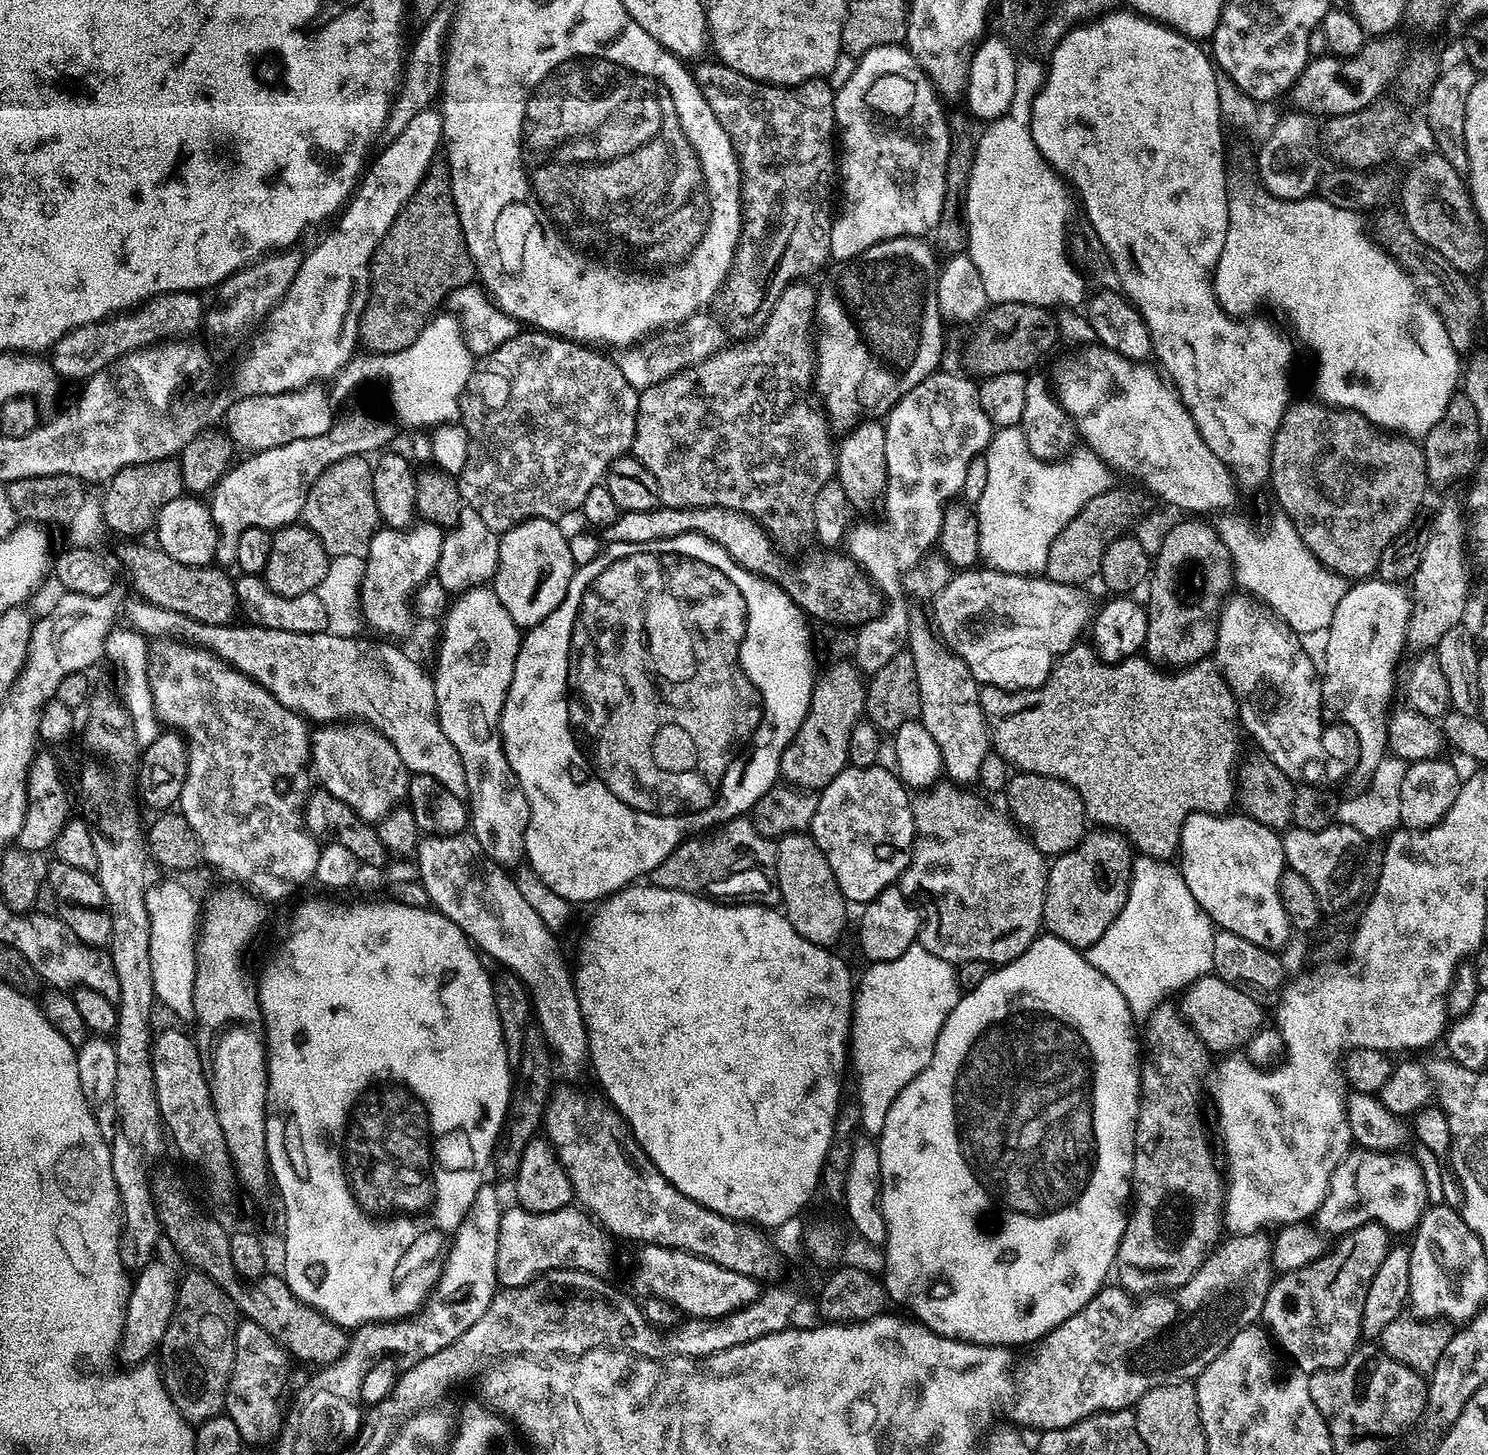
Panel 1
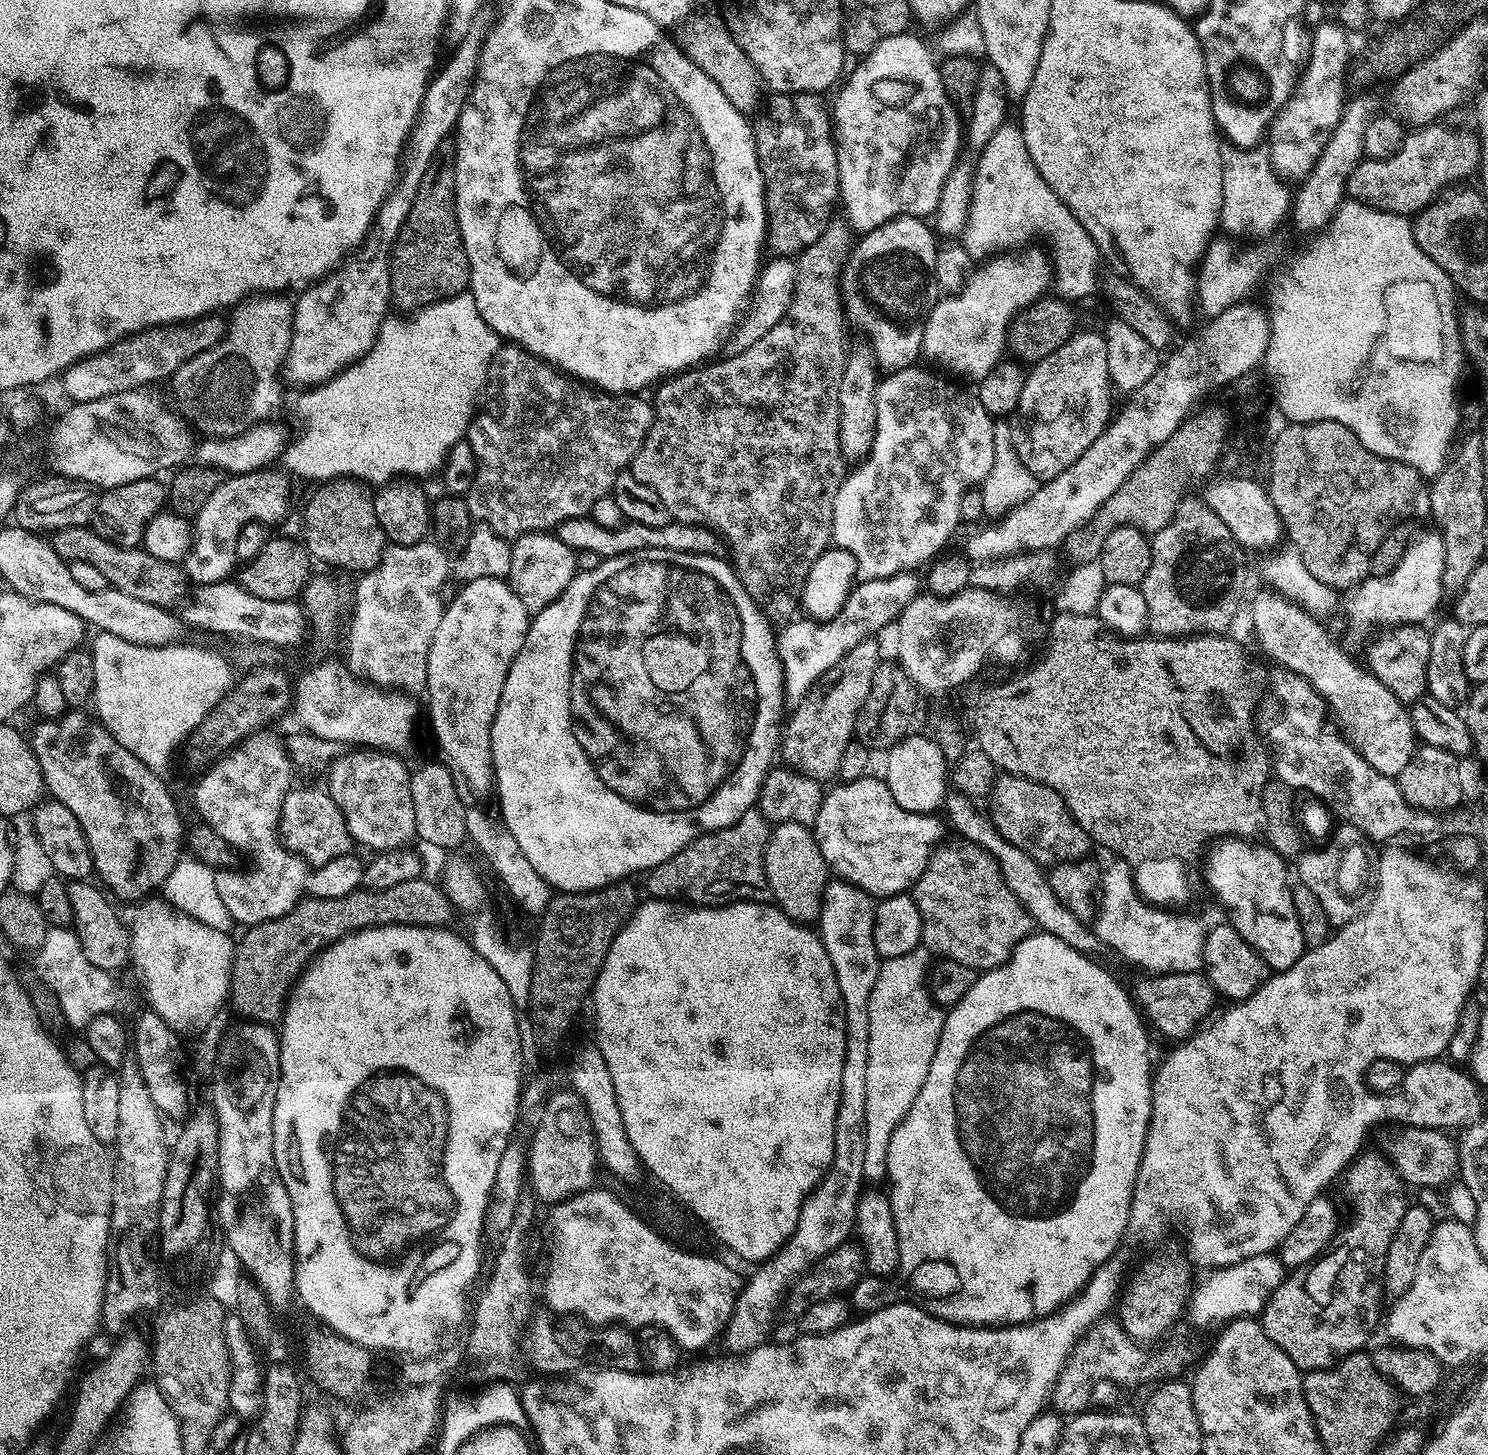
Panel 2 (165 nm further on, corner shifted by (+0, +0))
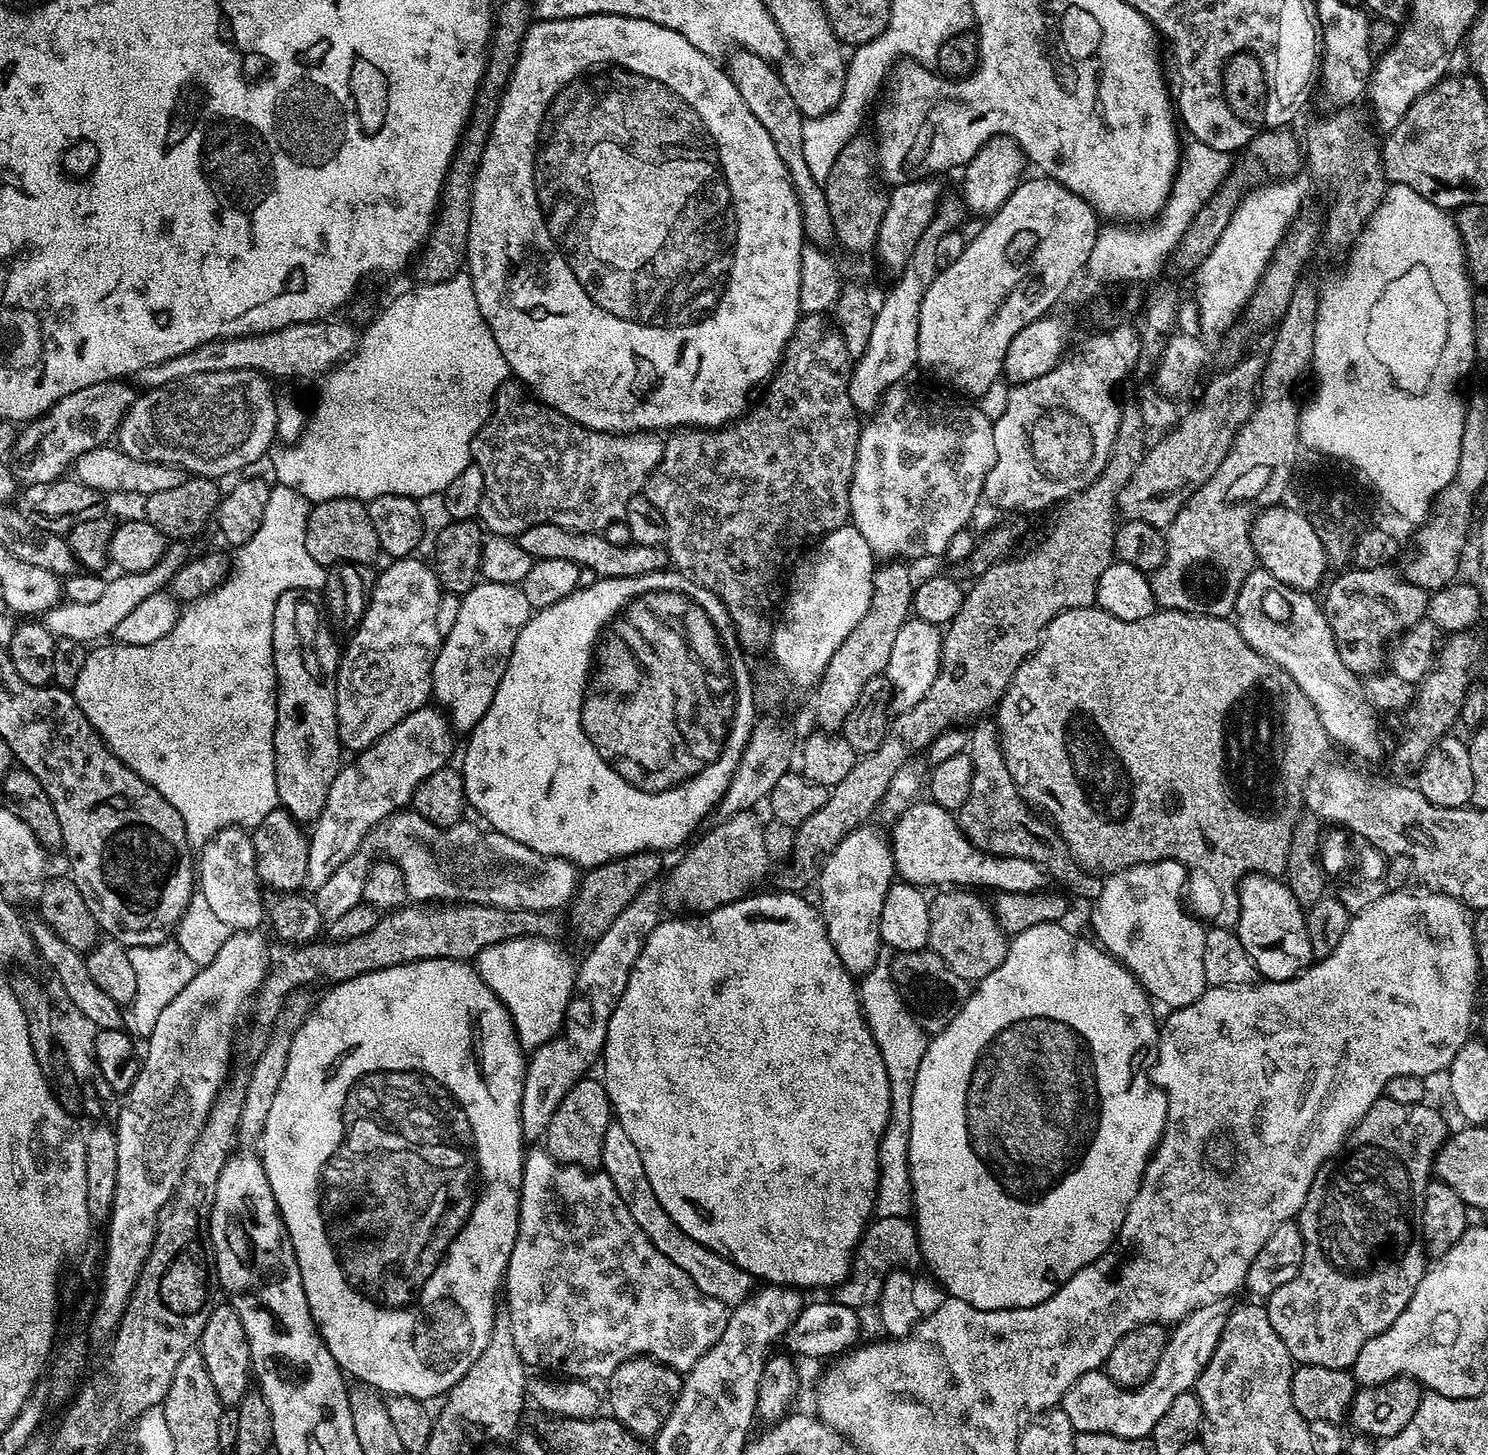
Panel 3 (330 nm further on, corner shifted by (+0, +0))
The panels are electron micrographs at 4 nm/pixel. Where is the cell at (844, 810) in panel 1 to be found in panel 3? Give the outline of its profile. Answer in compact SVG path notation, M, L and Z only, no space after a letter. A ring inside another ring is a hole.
M931 802L913 804L895 817L896 825L890 831L892 860L901 881L917 886L940 884L936 886L976 886L994 888L1001 892L1039 893L1047 889L1050 877L1039 864L1026 858L1013 856L994 856L976 847L969 840L960 821L953 813Z

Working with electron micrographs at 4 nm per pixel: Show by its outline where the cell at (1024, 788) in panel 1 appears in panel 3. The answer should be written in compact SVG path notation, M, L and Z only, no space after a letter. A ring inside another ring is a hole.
M977 719L972 727L967 737L966 751L972 759L974 778L970 782L970 798L966 798L964 805L958 809L958 819L964 833L985 852L994 856L1026 858L1039 864L1053 881L1061 880L1066 887L1085 896L1088 902L1096 901L1102 894L1104 880L1077 864L1059 831L1043 815L1033 811L1028 801L1022 799L1004 761L1004 751L1000 749L1000 730L995 719Z

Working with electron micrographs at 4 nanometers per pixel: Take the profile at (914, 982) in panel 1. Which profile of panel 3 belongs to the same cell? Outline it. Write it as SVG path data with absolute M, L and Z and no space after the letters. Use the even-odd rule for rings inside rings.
M876 965L870 969L867 976L858 986L858 995L862 1005L862 1011L865 1020L868 1022L868 1028L872 1031L874 1042L882 1054L882 1062L886 1066L886 1074L890 1082L890 1118L884 1131L884 1136L880 1139L880 1153L878 1154L878 1182L876 1183L876 1203L874 1212L876 1216L882 1218L902 1218L911 1217L914 1212L912 1202L912 1175L910 1174L910 1162L908 1161L908 1151L910 1150L910 1122L912 1121L912 1095L914 1094L914 1082L918 1078L918 1066L922 1066L922 1058L928 1049L929 1037L923 1028L912 1015L897 981L894 979L893 970L878 968Z

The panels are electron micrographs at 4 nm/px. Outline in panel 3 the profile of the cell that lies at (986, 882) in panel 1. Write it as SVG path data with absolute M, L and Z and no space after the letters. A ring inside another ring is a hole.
M956 886L951 890L940 890L935 897L931 897L928 909L930 910L930 934L928 935L928 948L943 956L944 961L958 974L958 978L966 978L969 982L979 982L986 979L1002 962L1008 953L1009 941L997 920L996 914L990 907L989 901L982 897L975 896L975 891L965 890Z

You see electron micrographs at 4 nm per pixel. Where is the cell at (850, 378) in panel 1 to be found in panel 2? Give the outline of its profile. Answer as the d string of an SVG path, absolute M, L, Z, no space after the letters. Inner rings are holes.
M895 216L893 220L887 220L882 226L878 226L872 232L865 232L852 245L852 253L848 256L848 260L844 263L842 269L842 277L840 287L842 291L843 305L846 307L847 315L854 321L858 322L866 331L869 332L870 343L872 349L876 352L876 362L881 369L895 370L897 368L906 368L917 363L916 355L921 355L923 346L923 328L924 321L927 319L929 309L934 304L932 298L932 288L934 289L933 272L935 270L935 258L938 251L937 237L934 235L933 229L918 216Z

